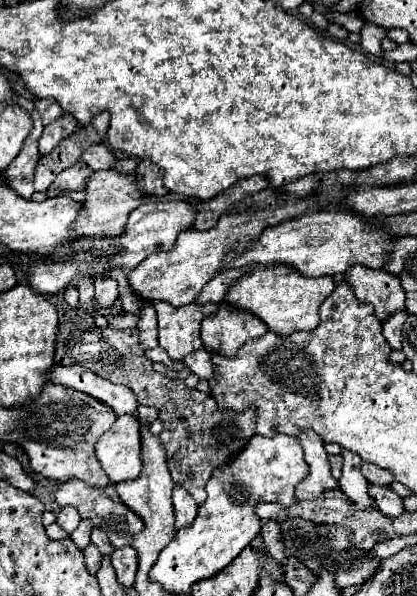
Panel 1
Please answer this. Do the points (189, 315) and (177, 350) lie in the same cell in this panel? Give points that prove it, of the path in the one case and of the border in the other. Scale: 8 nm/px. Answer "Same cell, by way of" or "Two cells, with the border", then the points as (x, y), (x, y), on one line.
Same cell, by way of (173, 320), (176, 350)

